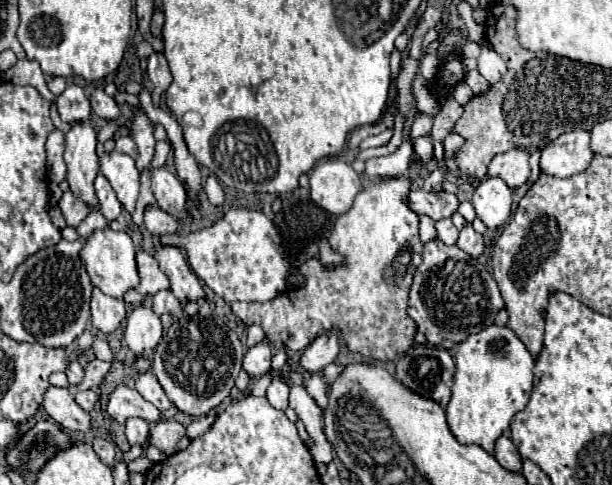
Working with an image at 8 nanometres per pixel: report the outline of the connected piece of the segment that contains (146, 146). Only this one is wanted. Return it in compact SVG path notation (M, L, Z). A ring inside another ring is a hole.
M135 113L133 117L133 127L131 127L131 137L139 147L139 157L137 157L137 169L143 171L155 153L155 137L153 137L153 125L147 119L145 113Z

